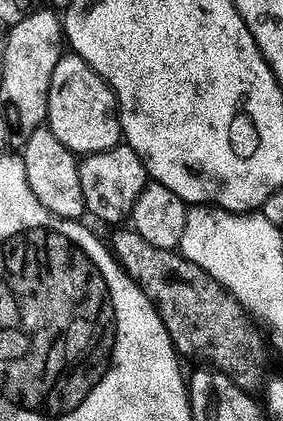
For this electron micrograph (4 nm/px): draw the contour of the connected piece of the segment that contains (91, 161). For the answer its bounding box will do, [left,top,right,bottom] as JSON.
[78,142,149,226]

